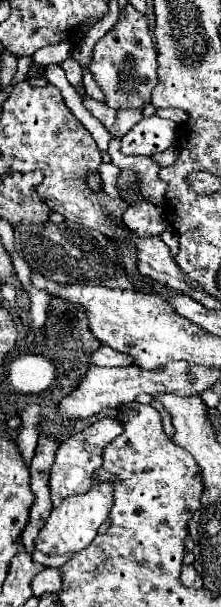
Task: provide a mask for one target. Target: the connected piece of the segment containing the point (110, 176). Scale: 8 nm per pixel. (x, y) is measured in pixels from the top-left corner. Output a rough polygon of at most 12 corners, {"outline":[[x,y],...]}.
{"outline":[[102,162],[99,173],[105,192],[120,198],[116,190],[120,169],[112,163]]}

